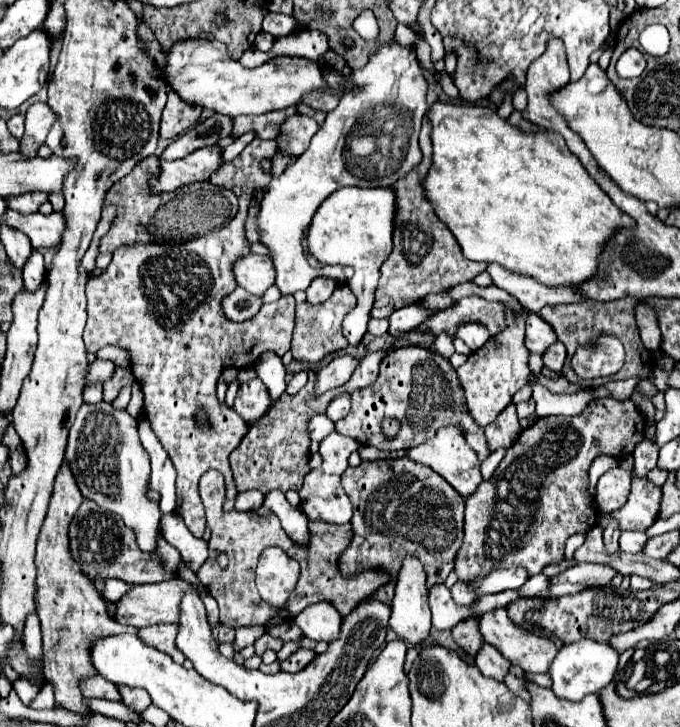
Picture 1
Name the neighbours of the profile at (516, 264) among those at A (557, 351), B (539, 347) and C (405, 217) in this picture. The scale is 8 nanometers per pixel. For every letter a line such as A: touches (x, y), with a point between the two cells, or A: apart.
A: apart
B: apart
C: touches (432, 204)

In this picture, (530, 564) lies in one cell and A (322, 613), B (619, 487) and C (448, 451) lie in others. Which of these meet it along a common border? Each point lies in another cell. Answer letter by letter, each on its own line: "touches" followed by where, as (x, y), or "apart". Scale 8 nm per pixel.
A: apart
B: touches (594, 503)
C: touches (475, 491)

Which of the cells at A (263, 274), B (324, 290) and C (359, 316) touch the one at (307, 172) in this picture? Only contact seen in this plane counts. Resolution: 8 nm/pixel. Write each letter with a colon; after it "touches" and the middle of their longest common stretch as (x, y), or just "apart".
A: touches (274, 269)
B: touches (323, 276)
C: touches (343, 187)

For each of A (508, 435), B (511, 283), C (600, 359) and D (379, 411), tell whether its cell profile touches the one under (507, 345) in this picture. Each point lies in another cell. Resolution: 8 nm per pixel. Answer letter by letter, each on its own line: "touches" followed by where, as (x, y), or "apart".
A: touches (498, 414)
B: touches (526, 307)
C: apart
D: touches (466, 402)

